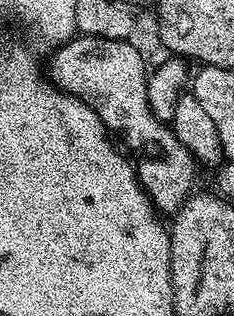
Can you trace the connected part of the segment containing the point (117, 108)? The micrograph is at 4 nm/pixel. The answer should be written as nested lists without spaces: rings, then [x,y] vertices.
[[[74,37],[52,52],[53,60],[47,63],[47,75],[62,91],[82,99],[106,125],[114,136],[121,135],[120,142],[130,147],[138,159],[135,159],[135,170],[142,187],[149,194],[150,201],[162,216],[172,217],[178,209],[194,194],[197,183],[199,164],[193,154],[175,137],[172,126],[161,123],[155,113],[151,113],[151,105],[147,101],[147,66],[145,59],[133,48],[132,42],[124,39],[91,39],[88,37]]]

